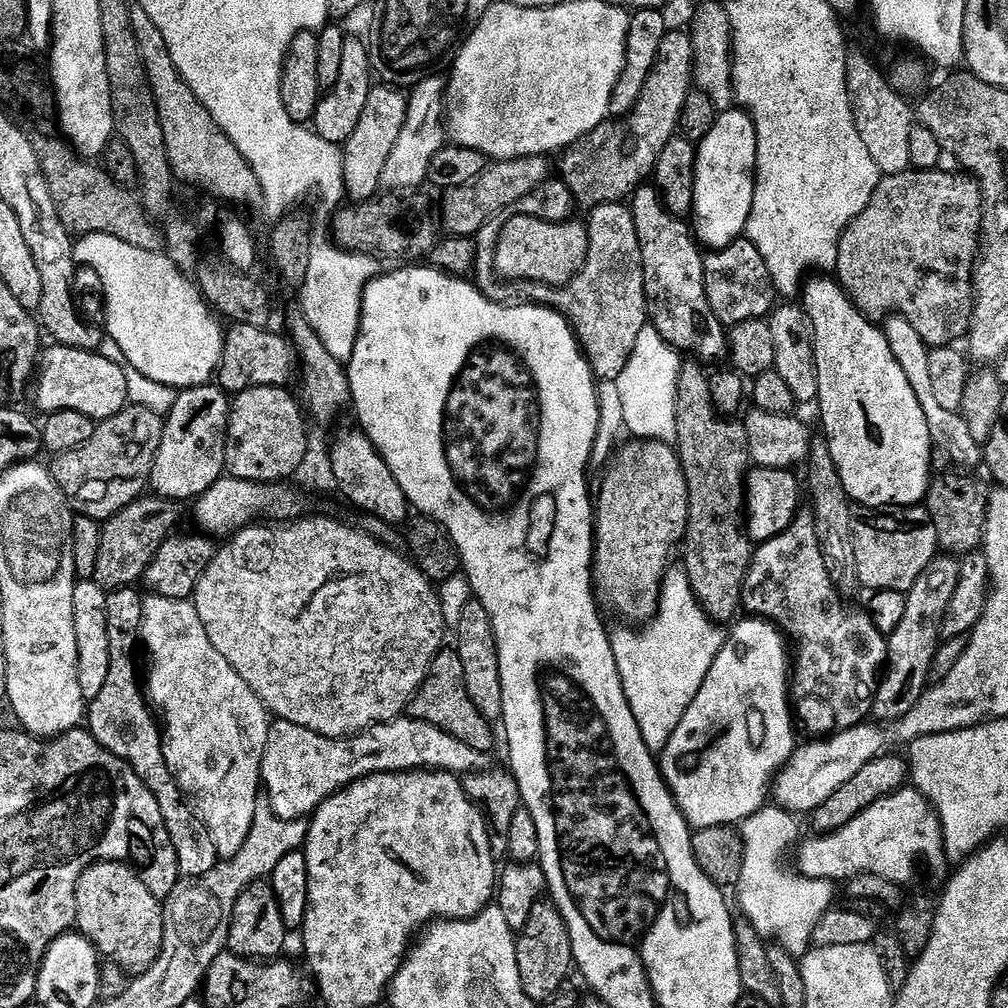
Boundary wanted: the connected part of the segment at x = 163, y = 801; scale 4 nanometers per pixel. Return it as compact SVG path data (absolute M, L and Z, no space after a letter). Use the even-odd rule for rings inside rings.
M124 668L124 672L120 672L120 680L112 676L112 684L120 684L120 688L104 688L102 694L98 694L91 701L86 712L87 727L102 747L110 750L118 759L131 764L158 798L163 817L166 818L167 829L170 830L176 853L180 858L181 873L191 879L208 876L221 861L220 851L204 816L191 797L182 791L176 776L169 768L165 758L166 736L161 729L160 732L156 729L156 720L152 717L153 709L142 687L142 680L132 680L132 672Z

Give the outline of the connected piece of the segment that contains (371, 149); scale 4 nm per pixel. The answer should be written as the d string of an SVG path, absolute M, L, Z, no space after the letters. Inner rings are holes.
M373 87L368 106L358 124L358 130L346 145L344 176L347 195L353 196L353 201L371 200L381 191L388 171L388 159L406 126L409 97L407 91L399 92L396 88Z

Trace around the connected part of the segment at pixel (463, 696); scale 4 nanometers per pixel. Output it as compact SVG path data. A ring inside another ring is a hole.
M441 651L437 656L424 687L410 705L411 715L415 719L425 720L427 724L438 726L443 732L466 742L466 746L474 750L485 754L491 753L491 748L496 744L496 736L492 733L493 725L488 717L480 713L480 707L468 689L466 670L459 651L448 651Z

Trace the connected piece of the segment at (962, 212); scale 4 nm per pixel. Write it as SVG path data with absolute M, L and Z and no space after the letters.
M928 174L925 180L916 180L912 185L900 184L884 201L881 199L875 206L867 208L865 212L856 219L855 224L848 229L844 237L842 251L838 256L838 268L840 264L838 278L844 285L848 295L852 297L856 307L859 308L865 316L871 318L873 321L880 322L880 319L883 321L893 314L899 314L916 327L923 341L926 341L932 346L955 345L957 342L960 342L956 340L962 339L971 328L974 328L974 317L977 315L977 289L974 287L974 281L972 282L972 270L974 274L974 269L978 264L978 257L981 255L979 238L976 232L980 229L981 225L980 210L983 199L982 191L978 186L973 187L963 175L942 175L946 174Z

